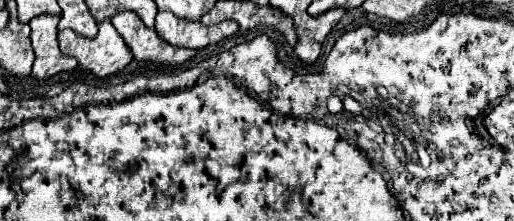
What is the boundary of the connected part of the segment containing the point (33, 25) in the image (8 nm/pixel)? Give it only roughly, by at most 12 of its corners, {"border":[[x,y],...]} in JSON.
{"border":[[58,16],[28,22],[36,54],[32,78],[75,69],[58,48]]}

